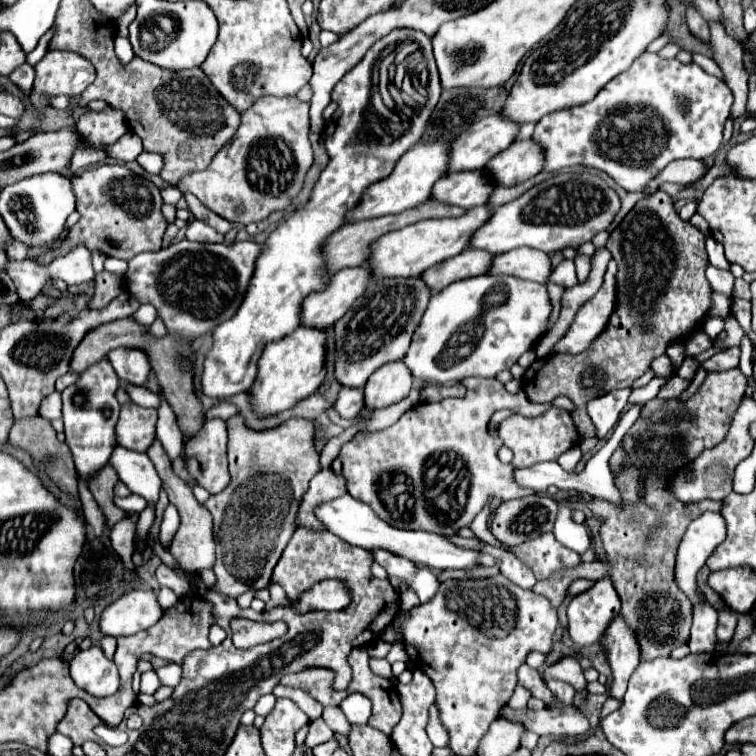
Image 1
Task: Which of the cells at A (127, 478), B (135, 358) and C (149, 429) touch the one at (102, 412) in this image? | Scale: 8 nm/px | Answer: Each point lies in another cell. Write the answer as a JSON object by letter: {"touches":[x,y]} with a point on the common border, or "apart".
{"A":{"touches":[111,454]},"B":{"touches":[114,372]},"C":{"touches":[115,426]}}

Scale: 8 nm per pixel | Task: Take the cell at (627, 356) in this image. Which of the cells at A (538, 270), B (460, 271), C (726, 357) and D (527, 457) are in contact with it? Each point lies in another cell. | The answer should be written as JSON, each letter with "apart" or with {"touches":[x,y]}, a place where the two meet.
{"A":"apart","B":"apart","C":"apart","D":{"touches":[574,426]}}

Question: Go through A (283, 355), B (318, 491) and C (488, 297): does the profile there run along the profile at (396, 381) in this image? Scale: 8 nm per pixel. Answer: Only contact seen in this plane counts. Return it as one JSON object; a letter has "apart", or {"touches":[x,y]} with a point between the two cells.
{"A":"apart","B":"apart","C":{"touches":[409,370]}}

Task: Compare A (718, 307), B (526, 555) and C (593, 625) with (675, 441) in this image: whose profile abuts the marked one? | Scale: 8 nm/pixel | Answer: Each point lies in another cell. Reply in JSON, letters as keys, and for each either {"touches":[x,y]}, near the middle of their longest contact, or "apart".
{"A":"apart","B":{"touches":[558,570]},"C":{"touches":[614,589]}}

